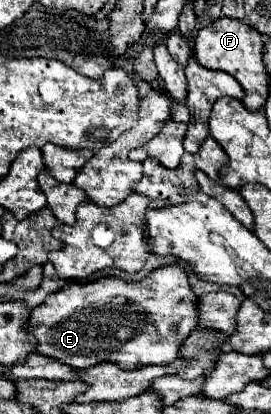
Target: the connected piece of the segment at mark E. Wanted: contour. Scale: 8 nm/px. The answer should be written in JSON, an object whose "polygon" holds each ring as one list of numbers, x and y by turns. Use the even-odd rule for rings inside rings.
{"polygon":[[180,265,154,269,142,281,124,281,118,277,100,277,88,283,70,283,50,295,40,307,30,313,30,331,38,341,38,353,76,369,88,369,102,361,118,363,122,369,138,365,170,365,178,359,186,337,198,329,198,297,192,291,190,279]]}

